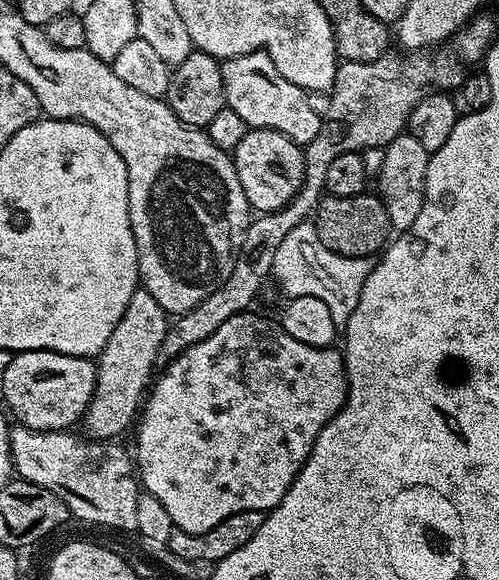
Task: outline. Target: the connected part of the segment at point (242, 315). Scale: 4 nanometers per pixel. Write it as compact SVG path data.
M252 310L238 313L234 318L222 322L222 326L218 326L218 330L210 334L210 338L190 346L184 355L177 356L165 367L168 369L161 376L159 373L155 377L142 404L142 415L135 429L136 452L134 448L134 468L138 473L139 483L147 495L158 498L158 502L166 506L166 514L170 514L173 525L190 534L214 530L214 526L218 526L222 518L230 518L230 514L238 514L242 510L267 513L277 508L286 490L290 490L294 478L308 461L318 434L336 417L348 398L348 374L344 371L344 357L335 347L315 348L306 342L298 342L298 338L290 338L290 334L286 334L286 330L282 330L275 319L267 320L266 317L255 316L254 313Z

